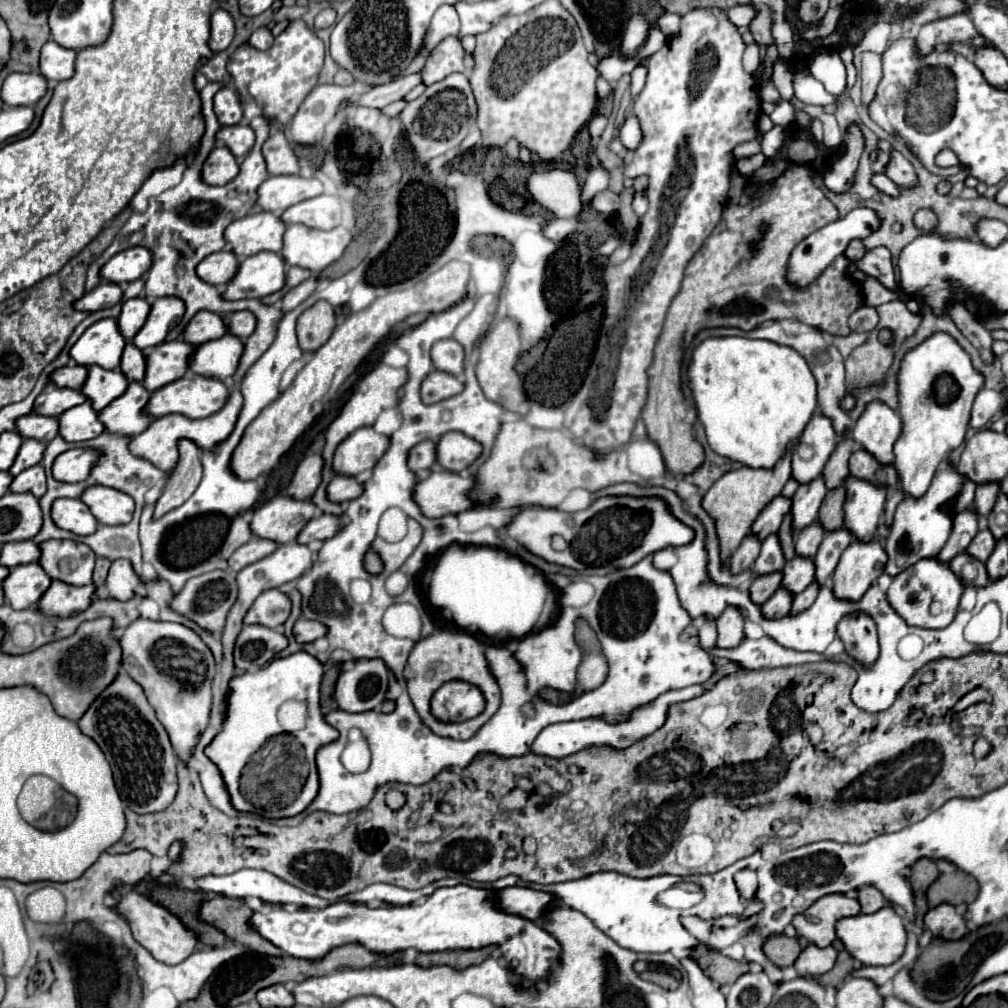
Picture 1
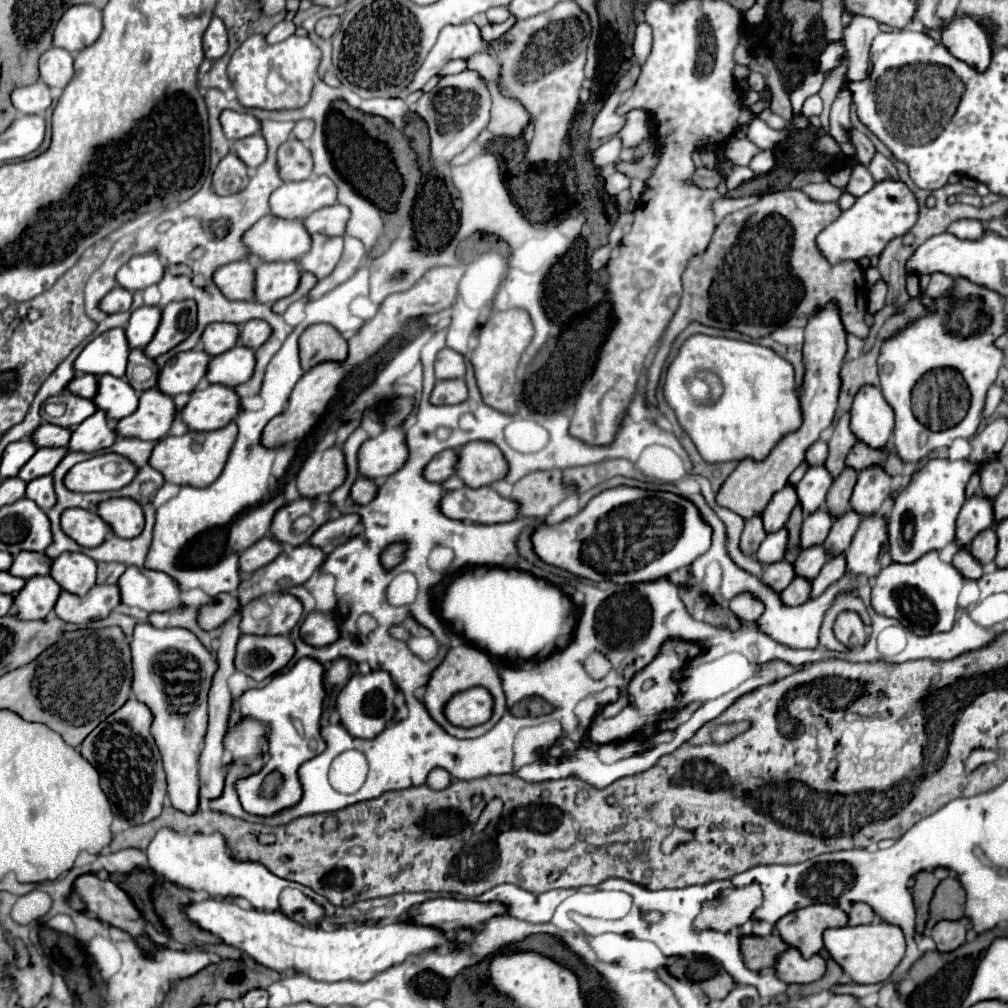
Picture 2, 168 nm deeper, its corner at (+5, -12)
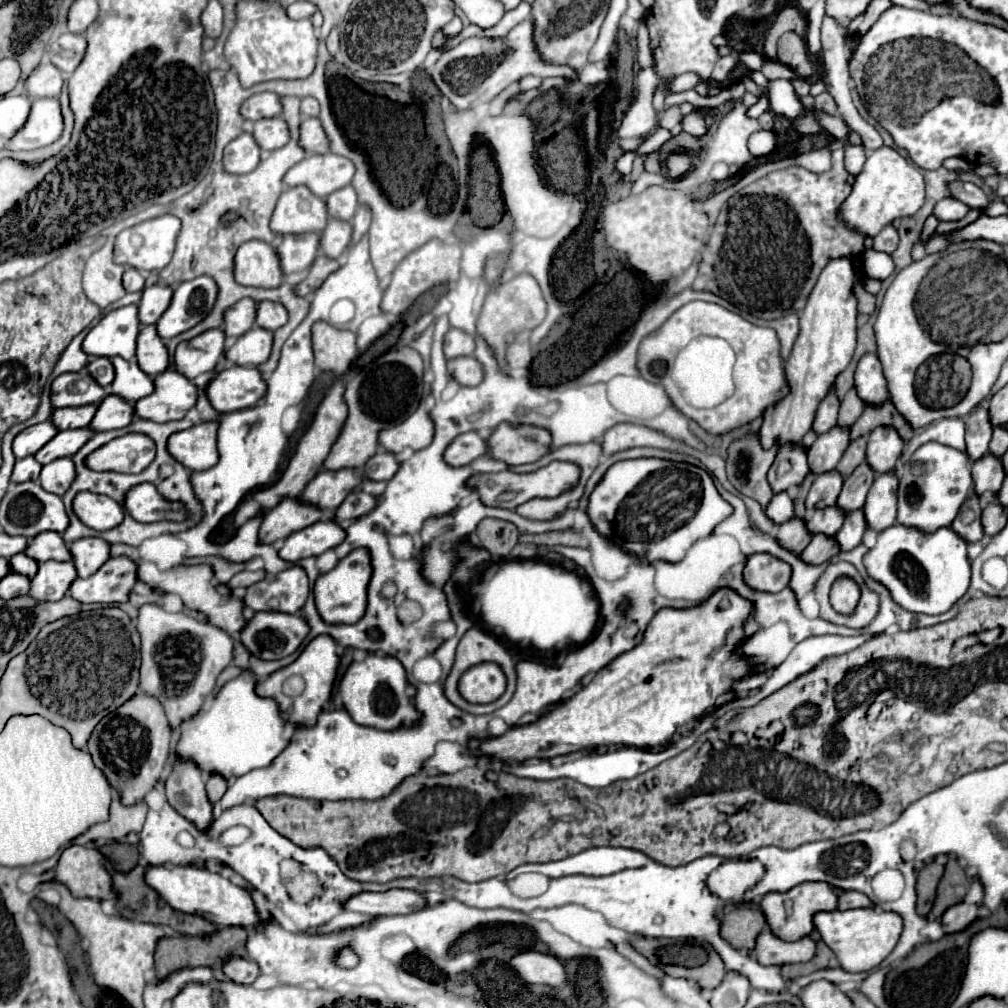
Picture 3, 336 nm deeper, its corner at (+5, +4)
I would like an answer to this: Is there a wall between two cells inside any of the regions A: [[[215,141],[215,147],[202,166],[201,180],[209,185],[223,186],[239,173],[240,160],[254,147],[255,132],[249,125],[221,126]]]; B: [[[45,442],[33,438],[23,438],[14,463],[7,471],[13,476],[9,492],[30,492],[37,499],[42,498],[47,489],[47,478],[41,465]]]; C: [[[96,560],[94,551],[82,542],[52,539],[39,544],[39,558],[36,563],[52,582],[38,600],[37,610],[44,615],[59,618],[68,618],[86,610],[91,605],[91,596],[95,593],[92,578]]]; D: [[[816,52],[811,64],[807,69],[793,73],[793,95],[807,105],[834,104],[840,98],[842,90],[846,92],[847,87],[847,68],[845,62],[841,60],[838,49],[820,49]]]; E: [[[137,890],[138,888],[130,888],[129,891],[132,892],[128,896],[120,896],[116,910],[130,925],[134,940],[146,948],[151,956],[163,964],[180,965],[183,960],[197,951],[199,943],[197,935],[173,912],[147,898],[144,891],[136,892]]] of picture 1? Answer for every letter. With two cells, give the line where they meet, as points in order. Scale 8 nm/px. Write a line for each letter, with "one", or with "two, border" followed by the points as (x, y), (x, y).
A: two, border (216, 143), (221, 143), (239, 160)
B: two, border (40, 464), (36, 463), (26, 467), (13, 477)
C: two, border (52, 580), (59, 579), (72, 585), (92, 583)
D: two, border (808, 68), (823, 87), (837, 98)
E: one

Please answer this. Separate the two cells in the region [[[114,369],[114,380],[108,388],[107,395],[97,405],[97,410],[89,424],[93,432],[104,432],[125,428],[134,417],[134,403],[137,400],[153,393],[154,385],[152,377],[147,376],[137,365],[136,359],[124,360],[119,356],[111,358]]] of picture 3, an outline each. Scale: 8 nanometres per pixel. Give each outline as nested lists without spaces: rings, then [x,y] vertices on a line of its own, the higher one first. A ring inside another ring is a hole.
[[[119,356],[111,358],[114,369],[114,380],[108,392],[115,396],[124,397],[134,404],[137,400],[153,393],[152,377],[147,376],[137,365],[136,359],[124,360]]]
[[[107,393],[97,405],[97,410],[89,424],[93,432],[104,432],[125,428],[134,417],[134,404],[124,397]]]

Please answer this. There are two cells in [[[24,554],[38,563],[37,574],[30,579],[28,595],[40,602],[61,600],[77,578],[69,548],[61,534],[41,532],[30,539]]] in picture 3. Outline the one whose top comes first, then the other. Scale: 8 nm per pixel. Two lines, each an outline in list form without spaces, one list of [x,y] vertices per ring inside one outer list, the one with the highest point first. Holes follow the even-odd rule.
[[[52,531],[41,532],[40,535],[30,539],[24,554],[37,563],[47,560],[72,561],[69,548],[61,538],[61,534]]]
[[[47,560],[38,563],[37,574],[30,579],[28,595],[40,602],[61,600],[76,578],[72,561]]]

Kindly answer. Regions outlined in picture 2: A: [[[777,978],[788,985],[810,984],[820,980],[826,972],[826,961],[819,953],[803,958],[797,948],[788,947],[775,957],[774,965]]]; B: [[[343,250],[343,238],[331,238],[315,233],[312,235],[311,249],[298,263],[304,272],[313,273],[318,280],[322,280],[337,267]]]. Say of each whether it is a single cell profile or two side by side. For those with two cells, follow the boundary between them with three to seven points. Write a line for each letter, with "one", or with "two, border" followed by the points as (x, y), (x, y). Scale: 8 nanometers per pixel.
A: one
B: one

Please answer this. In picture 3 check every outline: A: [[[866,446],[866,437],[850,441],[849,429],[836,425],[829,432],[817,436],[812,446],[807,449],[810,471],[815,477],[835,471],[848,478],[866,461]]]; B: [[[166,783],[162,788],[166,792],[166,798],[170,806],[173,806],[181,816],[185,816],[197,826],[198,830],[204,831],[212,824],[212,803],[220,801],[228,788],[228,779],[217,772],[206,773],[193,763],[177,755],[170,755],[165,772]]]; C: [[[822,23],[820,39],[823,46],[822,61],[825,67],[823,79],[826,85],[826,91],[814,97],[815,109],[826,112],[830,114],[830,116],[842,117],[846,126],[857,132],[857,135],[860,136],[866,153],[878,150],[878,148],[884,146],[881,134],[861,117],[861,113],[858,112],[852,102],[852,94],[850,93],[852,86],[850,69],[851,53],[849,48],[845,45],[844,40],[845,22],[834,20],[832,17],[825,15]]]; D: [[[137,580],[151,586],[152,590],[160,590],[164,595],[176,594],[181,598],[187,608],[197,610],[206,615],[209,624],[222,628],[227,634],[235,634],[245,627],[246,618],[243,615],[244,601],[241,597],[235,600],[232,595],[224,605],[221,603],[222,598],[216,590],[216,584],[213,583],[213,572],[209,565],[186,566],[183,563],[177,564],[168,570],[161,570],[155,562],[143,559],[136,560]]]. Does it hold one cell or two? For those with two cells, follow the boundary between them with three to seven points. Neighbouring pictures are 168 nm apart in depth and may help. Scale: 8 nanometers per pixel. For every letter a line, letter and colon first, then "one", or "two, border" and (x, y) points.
A: two, border (850, 441), (834, 466), (834, 470)
B: two, border (207, 774), (205, 776), (205, 793), (211, 803)
C: two, border (826, 90), (836, 103), (840, 116)
D: one

